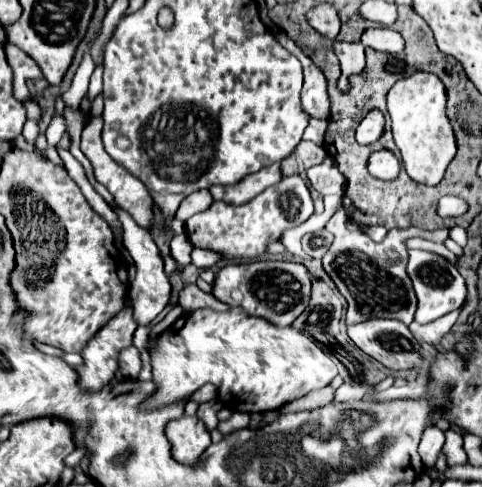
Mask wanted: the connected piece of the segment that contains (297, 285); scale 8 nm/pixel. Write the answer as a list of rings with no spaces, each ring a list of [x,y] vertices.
[[[256,261],[222,267],[216,275],[212,295],[230,307],[242,307],[252,317],[262,317],[278,327],[288,327],[308,307],[310,289],[310,273],[302,263]]]

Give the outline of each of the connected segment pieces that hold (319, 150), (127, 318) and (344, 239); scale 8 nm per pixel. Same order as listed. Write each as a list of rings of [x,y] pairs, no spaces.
[[[302,141],[298,145],[298,149],[280,163],[280,171],[282,171],[284,177],[288,177],[288,175],[306,177],[306,169],[322,163],[324,159],[326,159],[324,147],[320,147],[316,143],[310,143],[310,141]]]
[[[128,299],[128,305],[116,313],[116,317],[112,317],[112,321],[108,321],[108,325],[104,325],[104,329],[100,329],[100,333],[96,333],[96,337],[92,337],[92,341],[84,347],[82,357],[84,357],[84,365],[76,367],[76,371],[80,373],[80,385],[84,389],[102,389],[106,383],[112,381],[116,369],[118,369],[118,353],[126,347],[132,345],[132,335],[136,331],[136,321],[132,317],[132,303]]]
[[[340,207],[332,219],[326,223],[326,229],[336,235],[334,243],[330,245],[328,253],[324,255],[324,271],[332,277],[338,291],[348,301],[348,313],[346,323],[354,325],[372,317],[388,317],[398,319],[406,325],[414,321],[416,313],[416,295],[412,289],[412,281],[406,273],[408,263],[408,247],[406,241],[410,237],[422,237],[428,241],[444,243],[448,239],[448,231],[422,231],[416,227],[410,229],[392,229],[390,237],[386,237],[382,243],[374,243],[364,231],[348,231],[346,229],[348,215],[344,213],[344,207]]]

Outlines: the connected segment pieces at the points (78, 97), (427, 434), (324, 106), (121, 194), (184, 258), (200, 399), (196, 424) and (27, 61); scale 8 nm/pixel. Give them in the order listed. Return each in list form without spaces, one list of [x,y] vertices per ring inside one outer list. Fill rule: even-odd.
[[[100,23],[100,27],[98,27],[98,31],[94,33],[94,39],[88,43],[88,51],[84,53],[84,59],[82,59],[82,63],[80,63],[76,75],[74,75],[72,87],[68,89],[68,93],[64,93],[64,103],[66,103],[66,105],[72,105],[74,109],[80,107],[80,101],[82,101],[82,97],[84,97],[86,91],[88,91],[88,81],[90,81],[90,75],[92,75],[92,71],[94,71],[94,59],[92,59],[92,53],[90,53],[90,51],[92,51],[92,45],[94,45],[94,41],[98,39],[100,31],[102,31],[102,23]]]
[[[436,425],[426,427],[426,431],[422,435],[422,441],[420,441],[420,447],[418,447],[422,463],[424,465],[434,465],[438,453],[442,451],[442,445],[444,445],[444,431]]]
[[[278,33],[276,39],[302,61],[304,67],[304,89],[302,89],[302,107],[304,111],[310,113],[310,117],[316,119],[328,119],[330,117],[330,99],[328,99],[328,91],[326,91],[326,77],[320,71],[320,67],[316,67],[304,53],[302,49],[286,35],[286,33]]]
[[[90,117],[84,131],[82,131],[82,143],[80,143],[80,149],[82,153],[86,155],[86,159],[90,161],[92,169],[94,169],[94,177],[98,183],[102,183],[110,193],[112,197],[116,199],[116,203],[120,205],[120,209],[124,209],[126,213],[132,215],[132,219],[146,231],[152,231],[154,227],[154,201],[148,193],[148,189],[140,183],[140,179],[132,177],[128,171],[124,171],[106,151],[104,151],[104,145],[102,145],[102,139],[100,139],[100,133],[102,133],[102,117]]]
[[[176,235],[170,243],[170,249],[172,249],[172,257],[176,259],[178,263],[178,269],[176,273],[180,273],[188,263],[190,263],[190,253],[192,253],[192,243],[188,241],[186,235]]]
[[[204,385],[204,387],[200,387],[200,389],[192,395],[192,401],[196,401],[196,403],[206,403],[206,401],[210,401],[210,399],[216,399],[216,387],[214,387],[214,385]]]
[[[184,415],[182,419],[168,423],[166,435],[172,443],[174,459],[184,465],[194,465],[210,445],[210,431],[198,417]]]
[[[6,45],[6,59],[8,59],[8,65],[12,67],[14,81],[26,83],[26,79],[40,79],[42,77],[42,71],[36,65],[36,61],[32,61],[32,57],[28,57],[20,47]]]

